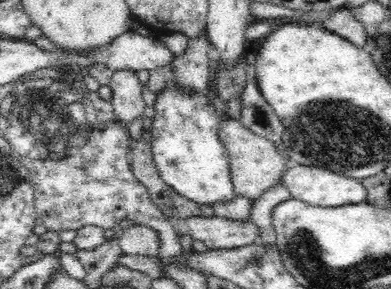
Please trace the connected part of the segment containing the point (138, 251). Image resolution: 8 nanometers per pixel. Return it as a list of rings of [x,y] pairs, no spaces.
[[[132,224],[131,227],[123,230],[122,236],[119,237],[119,243],[124,254],[156,258],[160,239],[153,228],[143,224]]]

